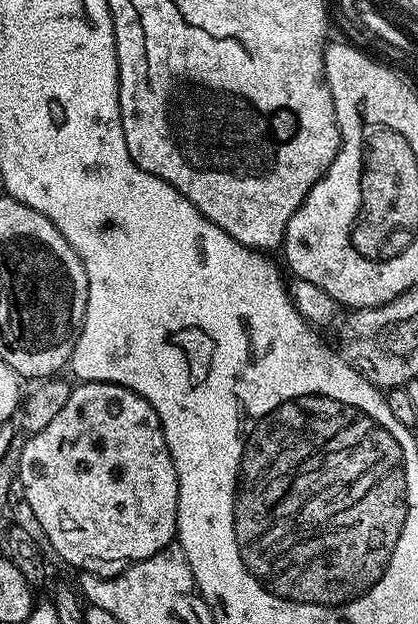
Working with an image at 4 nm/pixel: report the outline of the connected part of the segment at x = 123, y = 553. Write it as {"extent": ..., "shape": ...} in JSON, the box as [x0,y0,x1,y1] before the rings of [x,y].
{"extent":[17,381,178,565],"shape":[[[83,381],[75,384],[68,395],[68,403],[64,403],[64,408],[56,414],[56,419],[52,419],[52,423],[48,423],[44,431],[27,436],[18,464],[17,484],[20,486],[20,493],[22,489],[26,496],[26,505],[30,508],[31,515],[38,520],[38,525],[42,528],[41,536],[46,536],[51,547],[70,565],[82,565],[85,561],[143,561],[171,544],[178,532],[178,476],[162,434],[160,419],[143,397],[119,385],[103,381]]]}

